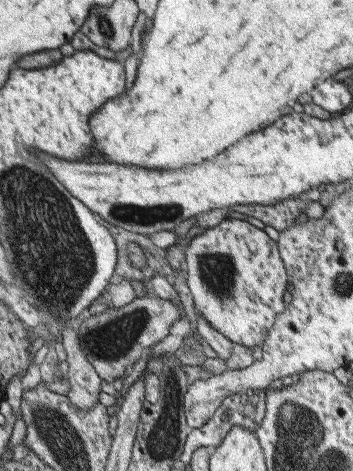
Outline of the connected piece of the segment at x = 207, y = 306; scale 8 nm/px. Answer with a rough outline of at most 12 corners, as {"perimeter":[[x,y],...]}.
{"perimeter":[[228,218],[185,250],[194,308],[262,346],[285,312],[278,243]]}

